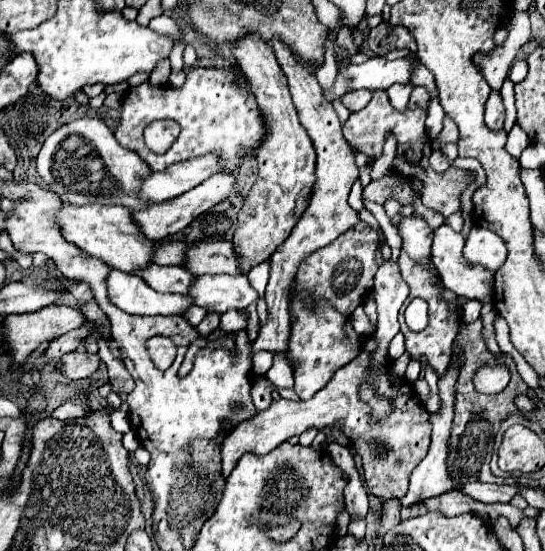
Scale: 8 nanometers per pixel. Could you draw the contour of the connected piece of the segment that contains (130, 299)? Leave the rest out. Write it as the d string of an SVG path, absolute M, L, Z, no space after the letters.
M112 269L108 275L108 295L116 307L134 315L184 315L194 305L194 301L186 295L156 293L152 287L144 285L142 277L136 277L134 273L116 271L116 269Z

